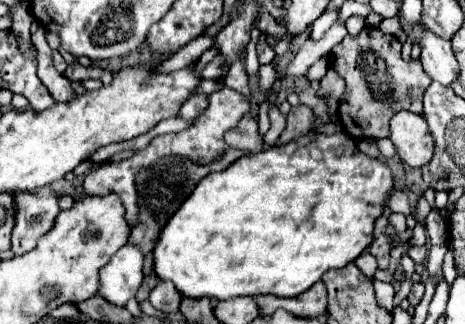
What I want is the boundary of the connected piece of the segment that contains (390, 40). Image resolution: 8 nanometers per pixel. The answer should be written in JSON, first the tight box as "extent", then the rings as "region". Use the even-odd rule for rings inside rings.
{"extent":[330,26,432,140],"region":[[[366,26],[356,36],[346,36],[330,50],[330,66],[344,78],[346,92],[338,104],[338,116],[344,130],[354,140],[386,138],[390,118],[400,110],[422,114],[422,96],[432,82],[422,70],[420,60],[404,62],[400,56],[402,44],[396,36],[384,34],[378,28]]]}

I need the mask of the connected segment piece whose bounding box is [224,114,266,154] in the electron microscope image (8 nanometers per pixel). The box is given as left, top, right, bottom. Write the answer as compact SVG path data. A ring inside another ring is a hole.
M250 114L244 116L244 120L234 130L226 132L224 140L232 148L238 148L238 150L244 150L244 152L250 152L250 154L262 152L266 148L264 138L258 134L258 122Z

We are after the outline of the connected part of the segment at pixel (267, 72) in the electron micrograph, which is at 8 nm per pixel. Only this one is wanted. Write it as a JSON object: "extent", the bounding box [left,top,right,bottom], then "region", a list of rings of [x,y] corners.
{"extent":[260,64,276,92],"region":[[[272,64],[260,66],[260,90],[262,90],[262,92],[270,92],[270,90],[272,90],[274,78],[276,78],[276,74],[274,74]]]}

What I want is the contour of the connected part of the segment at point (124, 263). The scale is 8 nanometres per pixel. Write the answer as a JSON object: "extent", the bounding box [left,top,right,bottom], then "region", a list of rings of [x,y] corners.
{"extent":[98,246,144,308],"region":[[[122,246],[112,256],[108,266],[100,270],[98,296],[108,300],[112,306],[124,308],[126,302],[136,296],[136,290],[142,284],[142,264],[144,256],[136,246]]]}

